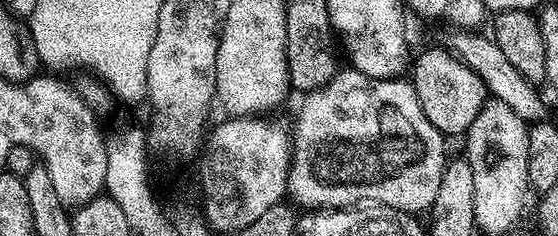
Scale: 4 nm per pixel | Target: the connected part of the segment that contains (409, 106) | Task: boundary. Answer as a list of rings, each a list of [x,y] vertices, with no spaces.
[[[353,69],[339,70],[331,79],[322,87],[316,88],[305,96],[302,108],[298,111],[298,120],[294,123],[292,130],[292,150],[290,152],[290,172],[286,177],[286,190],[290,196],[299,203],[300,206],[306,207],[311,212],[321,211],[323,209],[345,209],[355,205],[385,205],[396,209],[397,211],[408,211],[411,213],[429,212],[430,206],[436,201],[436,193],[440,193],[442,184],[442,174],[448,162],[446,155],[446,143],[442,132],[428,121],[420,101],[416,97],[416,89],[413,82],[405,78],[395,77],[392,79],[373,79],[364,73]]]

